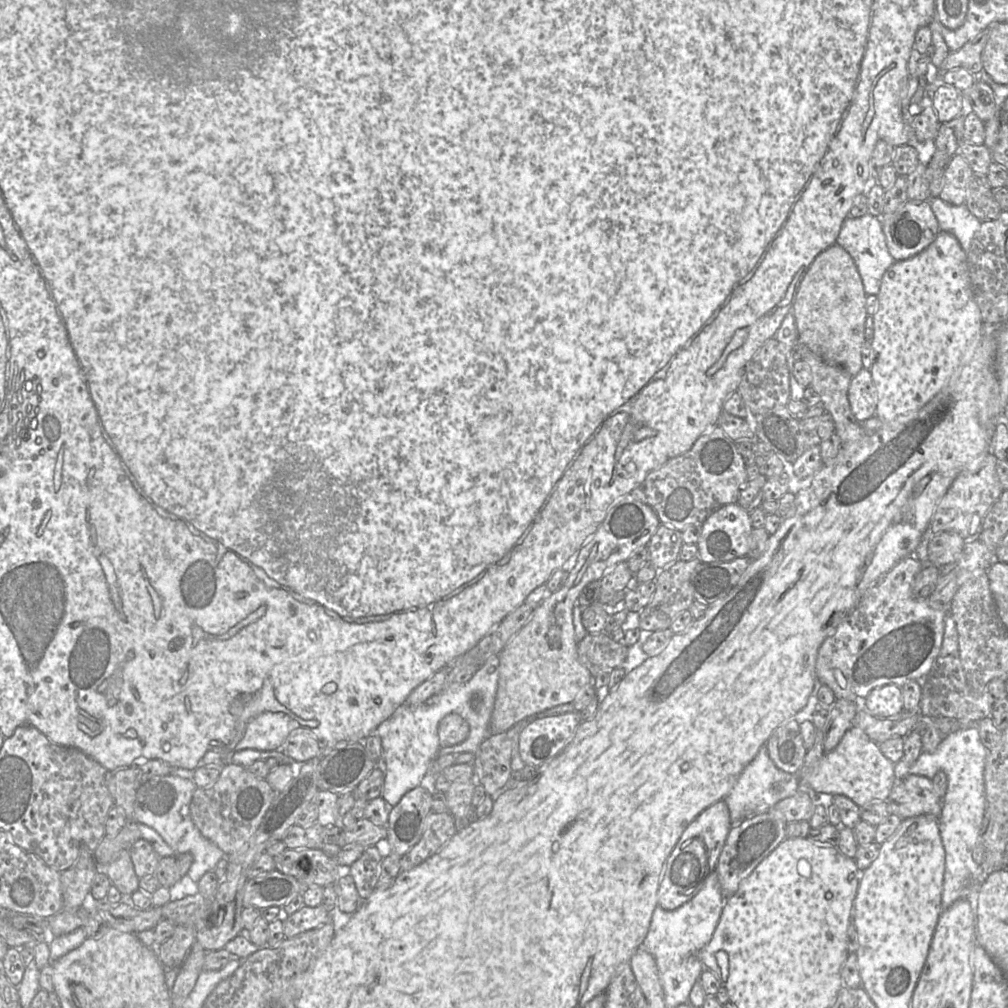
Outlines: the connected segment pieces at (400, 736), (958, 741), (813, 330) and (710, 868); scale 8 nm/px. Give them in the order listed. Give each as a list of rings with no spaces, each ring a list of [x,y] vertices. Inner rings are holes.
[[[496,654],[488,658],[469,681],[451,684],[423,704],[401,705],[394,711],[389,719],[389,731],[382,738],[385,776],[381,796],[386,802],[395,806],[407,792],[420,786],[437,754],[470,753],[475,756],[482,742],[491,734],[490,722],[496,702],[499,674],[500,657]],[[450,713],[464,718],[469,723],[470,732],[463,742],[442,748],[439,744],[438,724]]]
[[[970,726],[949,733],[934,752],[923,751],[915,763],[908,764],[901,759],[894,765],[896,779],[916,774],[932,780],[939,771],[943,771],[948,779],[939,816],[940,836],[945,850],[942,911],[960,899],[974,897],[990,875],[984,873],[972,857],[976,844],[982,843],[981,827],[987,807],[984,769],[988,753],[989,750],[980,741],[978,729]]]
[[[835,243],[812,262],[792,301],[799,342],[824,361],[841,366],[852,377],[863,368],[861,348],[865,341],[866,296],[853,258]]]
[[[724,800],[709,806],[690,823],[665,862],[657,893],[658,906],[675,910],[700,891],[708,875],[716,869],[731,828],[730,812]]]

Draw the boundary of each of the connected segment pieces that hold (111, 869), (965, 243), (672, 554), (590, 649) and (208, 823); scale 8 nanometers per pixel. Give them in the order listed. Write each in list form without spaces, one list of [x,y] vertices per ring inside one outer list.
[[[124,850],[109,864],[96,863],[96,872],[106,874],[121,894],[130,894],[138,890],[139,879],[134,871],[130,851]]]
[[[930,197],[925,201],[930,203],[940,231],[952,234],[967,252],[982,221],[975,217],[965,204],[959,206],[947,204],[939,197]]]
[[[661,523],[648,543],[649,559],[663,570],[679,559],[683,544],[682,531]]]
[[[603,632],[588,633],[578,642],[579,660],[593,677],[602,671],[621,667],[628,651],[629,647]]]
[[[229,763],[222,768],[214,784],[196,788],[190,802],[190,814],[201,834],[226,855],[231,855],[249,842],[275,795],[276,791],[266,779],[258,778],[241,765]]]

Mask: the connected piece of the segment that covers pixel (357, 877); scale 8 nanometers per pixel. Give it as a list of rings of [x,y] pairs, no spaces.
[[[376,845],[367,847],[349,871],[361,900],[367,899],[376,889],[383,856]]]

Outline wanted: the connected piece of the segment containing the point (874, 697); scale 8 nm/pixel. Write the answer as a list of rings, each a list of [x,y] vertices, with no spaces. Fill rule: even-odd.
[[[885,685],[864,698],[864,709],[873,716],[887,718],[904,710],[901,687]]]

